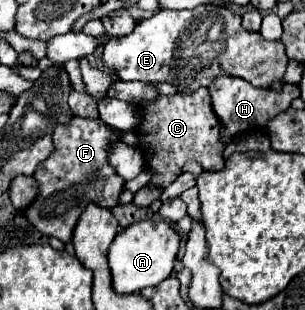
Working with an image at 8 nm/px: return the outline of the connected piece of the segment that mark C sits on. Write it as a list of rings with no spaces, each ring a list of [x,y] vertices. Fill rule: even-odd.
[[[200,87],[190,95],[160,95],[158,101],[136,107],[144,115],[138,135],[146,167],[154,173],[150,185],[166,189],[178,177],[178,173],[182,173],[182,167],[188,161],[198,161],[208,171],[218,171],[224,167],[224,143],[220,135],[222,125],[212,111],[206,87]]]

